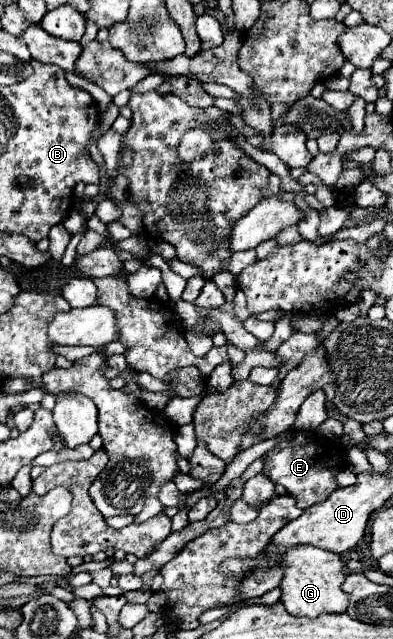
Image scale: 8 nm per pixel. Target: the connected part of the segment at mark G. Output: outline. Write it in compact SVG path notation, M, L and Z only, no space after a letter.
M310 545L292 547L284 555L284 579L280 583L280 591L282 591L280 601L284 603L290 615L300 615L310 619L320 617L324 613L344 613L348 607L348 593L340 589L344 577L346 575L342 571L340 555Z

